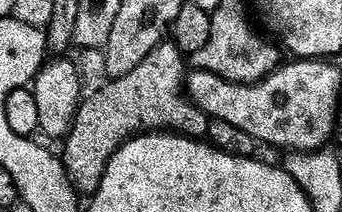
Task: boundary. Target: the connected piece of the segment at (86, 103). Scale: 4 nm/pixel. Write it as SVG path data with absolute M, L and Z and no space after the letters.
M166 39L158 48L150 51L150 55L146 55L146 59L142 59L142 63L138 63L138 67L130 71L130 75L111 78L107 84L81 100L80 110L76 112L76 122L62 141L64 170L68 172L68 178L72 180L77 194L91 195L96 192L112 156L133 137L149 133L177 133L180 137L207 138L210 118L192 102L186 92L184 63L186 67L185 54L181 53L175 41Z

